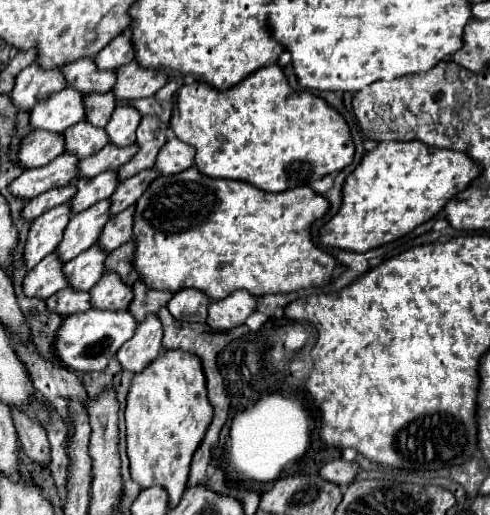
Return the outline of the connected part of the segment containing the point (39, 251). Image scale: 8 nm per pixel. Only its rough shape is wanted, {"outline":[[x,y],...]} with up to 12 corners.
{"outline":[[63,203],[35,219],[25,255],[27,269],[55,251],[71,217]]}

